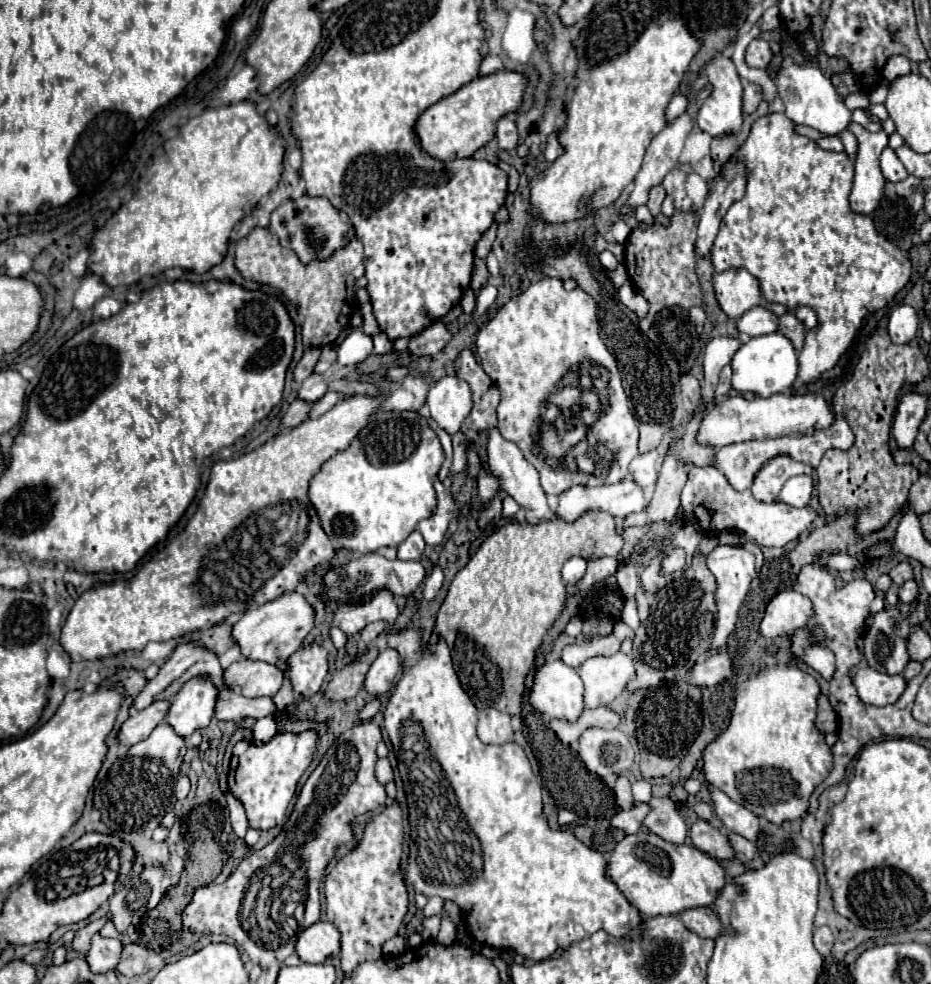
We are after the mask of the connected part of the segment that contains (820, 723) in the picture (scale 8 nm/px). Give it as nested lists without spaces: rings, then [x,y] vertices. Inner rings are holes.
[[[826,695],[818,697],[818,717],[816,717],[816,727],[822,733],[834,733],[838,729],[838,717],[836,711],[832,709],[830,701]]]

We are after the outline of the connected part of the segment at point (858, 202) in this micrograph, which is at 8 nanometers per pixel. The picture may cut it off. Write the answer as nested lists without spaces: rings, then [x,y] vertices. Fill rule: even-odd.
[[[852,123],[850,129],[858,139],[858,157],[856,157],[856,175],[850,193],[850,207],[856,213],[870,215],[884,197],[886,179],[880,171],[880,153],[888,147],[888,135],[884,131],[870,133],[862,125]]]

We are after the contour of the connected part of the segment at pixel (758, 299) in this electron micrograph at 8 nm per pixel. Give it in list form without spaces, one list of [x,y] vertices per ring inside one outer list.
[[[726,269],[712,277],[716,299],[730,319],[742,317],[748,309],[764,303],[760,283],[744,269]]]

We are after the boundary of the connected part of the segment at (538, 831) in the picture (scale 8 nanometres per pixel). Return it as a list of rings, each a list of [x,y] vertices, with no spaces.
[[[382,589],[362,597],[354,605],[340,603],[332,623],[348,637],[354,637],[368,623],[386,621],[386,643],[390,649],[396,649],[402,659],[400,679],[384,711],[384,727],[398,759],[410,807],[412,845],[408,857],[408,883],[426,897],[438,895],[444,901],[454,901],[466,917],[464,923],[468,931],[480,943],[496,949],[514,949],[534,963],[546,961],[554,951],[568,949],[572,943],[588,939],[598,929],[614,937],[628,937],[634,927],[642,925],[642,915],[630,905],[616,883],[608,879],[604,855],[586,847],[574,833],[552,831],[548,827],[542,815],[540,785],[522,747],[516,743],[506,743],[504,747],[486,745],[478,739],[478,709],[460,685],[448,645],[442,637],[436,643],[426,643],[420,629],[396,631],[394,621],[398,615],[400,609],[394,595]]]

